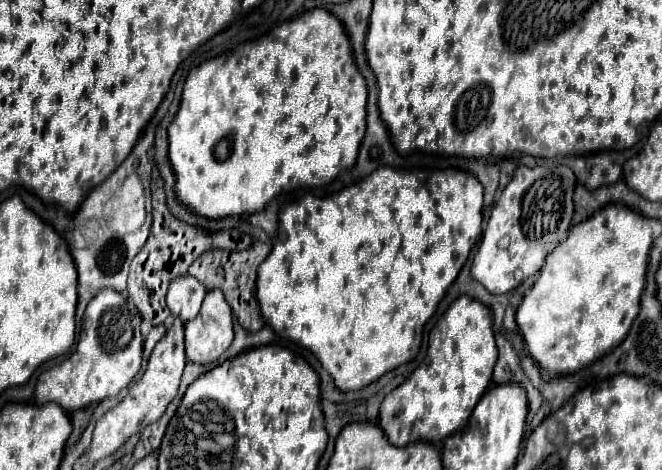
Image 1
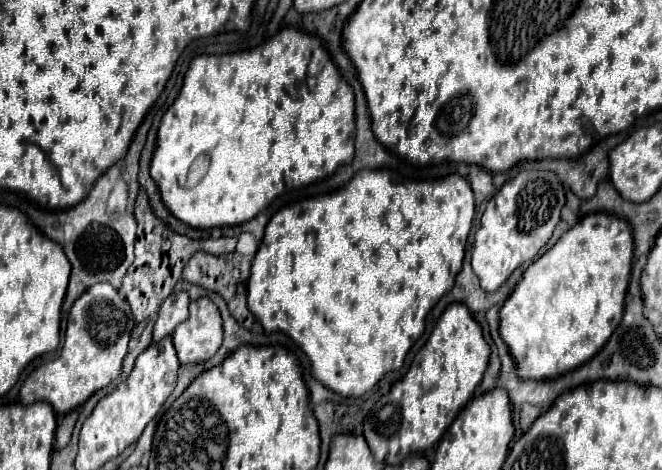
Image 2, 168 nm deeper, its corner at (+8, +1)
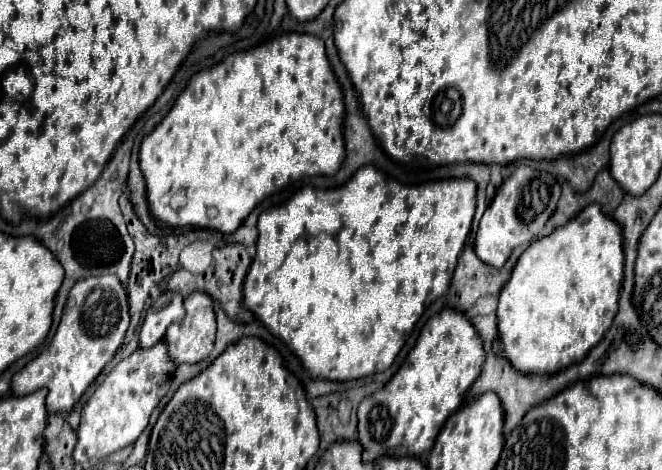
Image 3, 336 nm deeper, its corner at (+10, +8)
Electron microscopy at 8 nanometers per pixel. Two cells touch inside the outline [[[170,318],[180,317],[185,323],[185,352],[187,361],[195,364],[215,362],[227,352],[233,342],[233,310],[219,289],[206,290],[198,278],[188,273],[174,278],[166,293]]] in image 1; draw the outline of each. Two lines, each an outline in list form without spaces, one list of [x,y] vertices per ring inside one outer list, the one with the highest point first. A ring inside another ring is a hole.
[[[188,273],[174,278],[166,293],[166,303],[171,312],[170,318],[180,317],[184,323],[193,320],[200,312],[206,293],[206,287],[202,282]]]
[[[210,289],[205,294],[200,312],[185,322],[185,352],[187,361],[195,364],[208,364],[215,362],[223,353],[227,352],[233,342],[233,310],[223,298],[223,292],[219,289]]]

